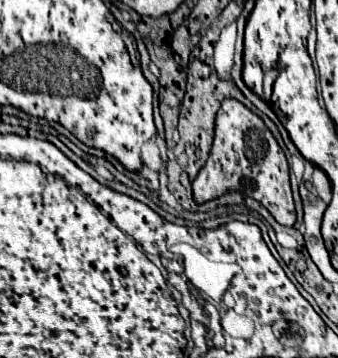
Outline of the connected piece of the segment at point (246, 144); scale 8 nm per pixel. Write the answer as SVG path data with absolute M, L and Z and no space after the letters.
M236 99L222 101L216 115L216 135L210 157L198 177L192 181L194 201L198 205L218 199L228 191L238 191L244 197L260 201L280 225L292 227L296 223L286 157L264 121Z

